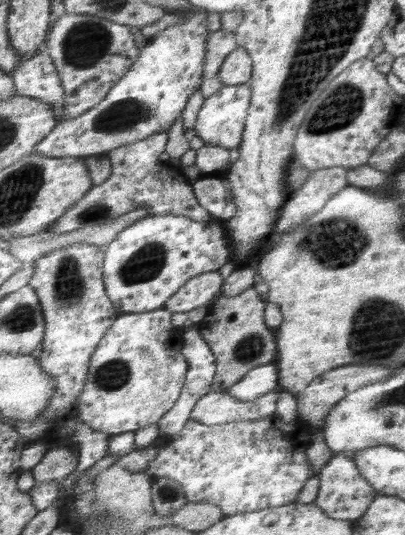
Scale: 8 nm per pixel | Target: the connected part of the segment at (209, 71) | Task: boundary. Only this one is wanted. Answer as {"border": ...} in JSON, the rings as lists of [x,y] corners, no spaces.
{"border":[[[222,29],[209,34],[205,49],[203,79],[211,79],[220,74],[220,68],[230,54],[238,49],[237,34]]]}

